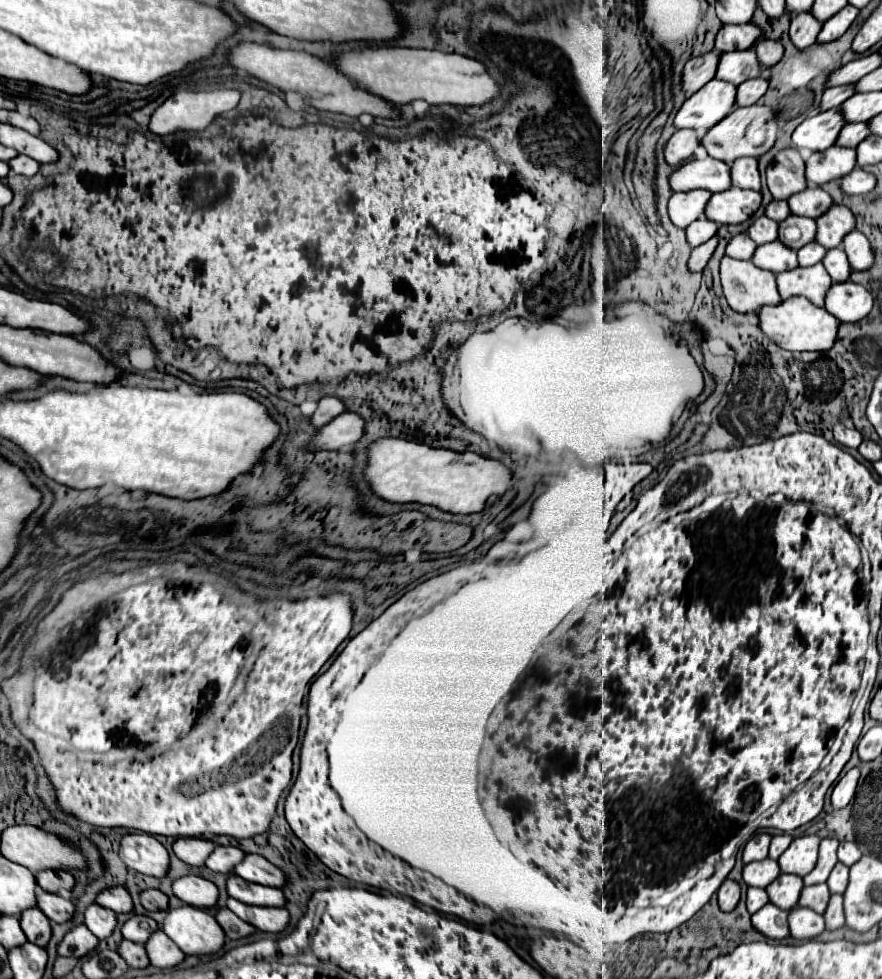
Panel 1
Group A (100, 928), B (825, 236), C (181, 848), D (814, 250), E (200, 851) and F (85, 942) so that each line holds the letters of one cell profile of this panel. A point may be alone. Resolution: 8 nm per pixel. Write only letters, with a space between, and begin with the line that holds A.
A
B
C E
D
F

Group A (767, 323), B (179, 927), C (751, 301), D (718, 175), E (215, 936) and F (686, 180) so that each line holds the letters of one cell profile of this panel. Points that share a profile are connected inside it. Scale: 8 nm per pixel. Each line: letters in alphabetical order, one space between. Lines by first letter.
A
B E
C
D F

